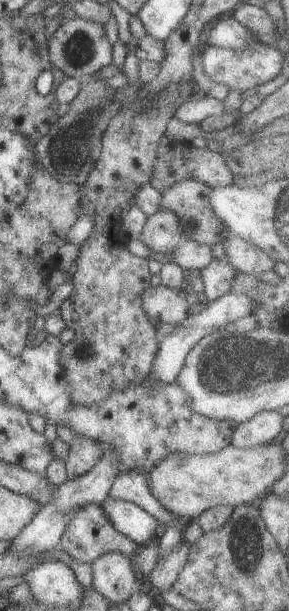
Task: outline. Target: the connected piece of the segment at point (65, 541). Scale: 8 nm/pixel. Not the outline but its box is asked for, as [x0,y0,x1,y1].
[58,504,140,562]

